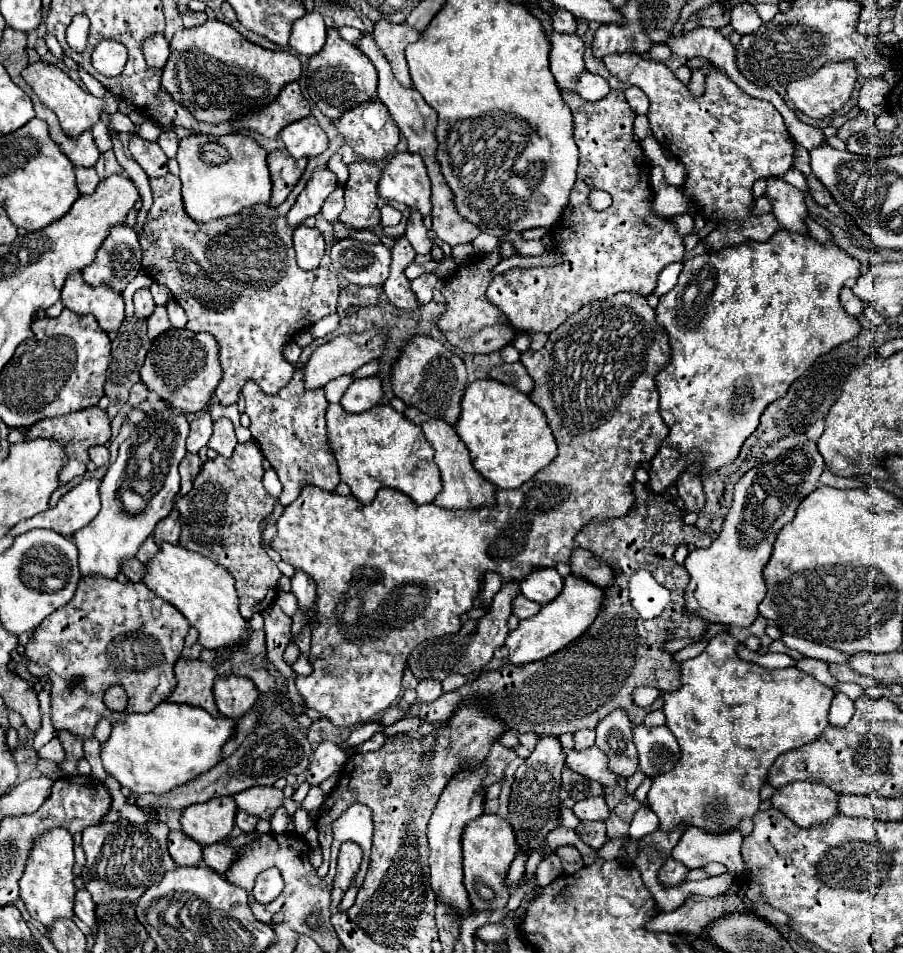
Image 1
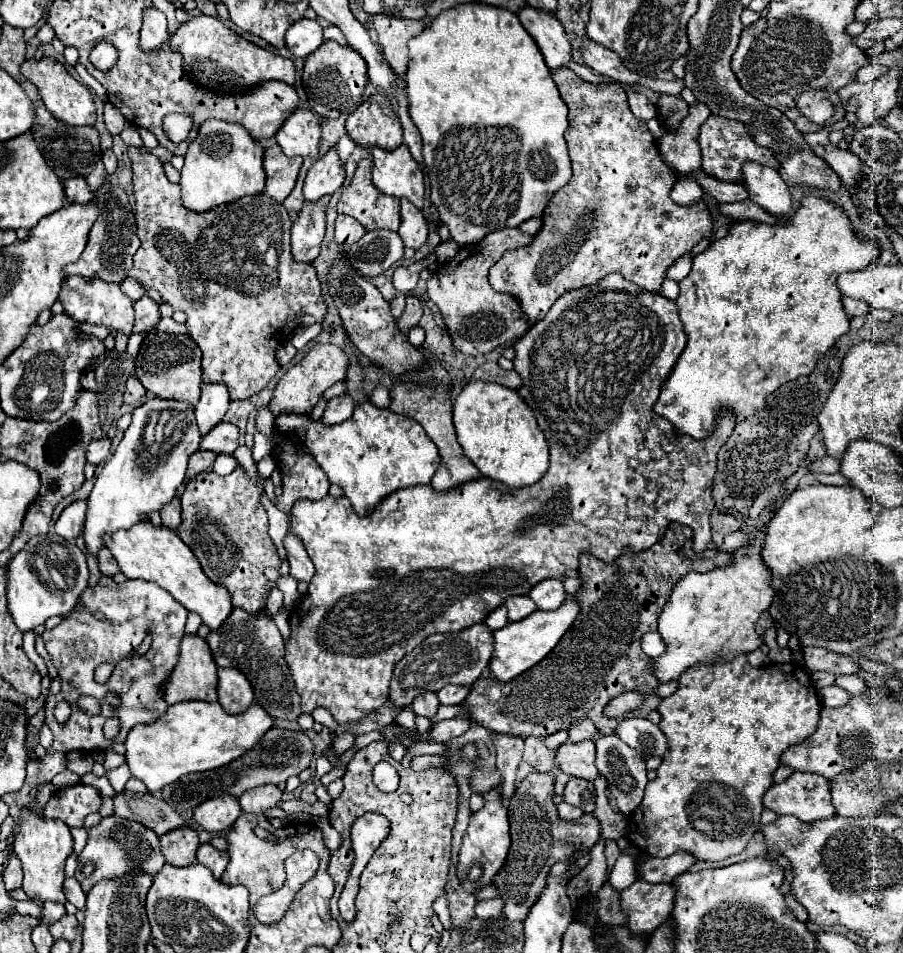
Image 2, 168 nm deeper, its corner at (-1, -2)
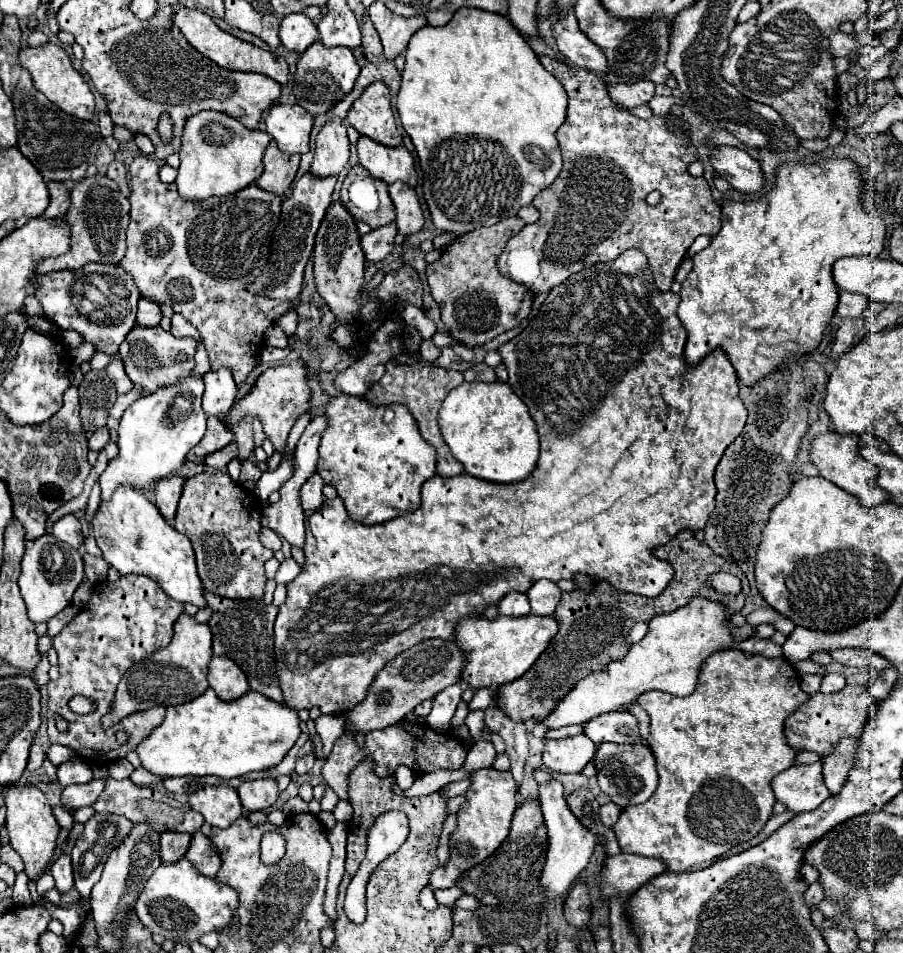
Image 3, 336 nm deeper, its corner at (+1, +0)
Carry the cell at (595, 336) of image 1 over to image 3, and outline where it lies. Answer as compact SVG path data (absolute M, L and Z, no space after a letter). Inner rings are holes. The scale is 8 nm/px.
M625 250L621 256L617 256L607 264L595 264L595 266L583 268L577 274L571 274L563 284L559 284L549 292L549 296L541 304L539 312L531 318L527 328L517 338L497 348L509 372L509 386L527 404L529 414L537 424L541 452L539 452L537 466L529 478L517 484L515 482L491 484L467 474L459 474L451 478L433 476L423 484L423 490L421 490L423 502L419 510L415 510L413 514L403 514L383 524L375 524L375 526L363 526L353 522L341 498L325 500L325 504L309 516L308 526L313 534L309 532L307 542L303 546L305 548L303 572L293 582L287 584L287 600L279 606L279 614L275 622L277 678L283 690L283 698L289 706L295 706L295 710L301 710L301 708L309 710L317 706L321 714L351 712L355 704L363 702L363 696L367 694L367 688L375 678L375 674L397 654L401 654L403 650L427 638L453 640L453 630L461 618L471 614L483 614L485 606L497 604L497 600L501 600L503 594L511 590L527 592L541 578L559 582L563 578L573 580L573 576L577 574L587 574L595 582L607 580L615 590L641 594L647 598L655 598L667 588L667 584L673 578L673 568L665 560L659 560L657 556L653 556L653 550L657 548L657 544L667 544L669 540L673 540L681 530L697 532L705 528L707 518L715 506L715 484L713 484L715 466L719 464L725 448L741 434L747 420L747 408L739 398L735 368L731 368L731 362L721 348L711 350L699 362L699 376L693 376L693 366L689 366L683 356L683 350L687 344L687 332L681 320L677 318L677 304L679 304L677 294L661 292L655 286L647 258L641 250ZM327 522L335 522L335 524L333 528L323 530ZM337 550L339 554L335 554Z

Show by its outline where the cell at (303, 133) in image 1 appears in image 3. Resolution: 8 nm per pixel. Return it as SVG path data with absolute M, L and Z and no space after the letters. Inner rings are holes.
M275 104L265 118L267 134L271 134L279 150L287 154L309 152L311 128L313 116L299 104Z

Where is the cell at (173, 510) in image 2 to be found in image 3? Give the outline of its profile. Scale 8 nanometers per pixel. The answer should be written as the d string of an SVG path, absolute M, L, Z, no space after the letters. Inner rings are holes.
M171 476L171 478L163 478L157 482L155 486L155 506L159 508L159 512L171 522L177 510L177 502L181 498L183 492L183 484L185 484L187 476Z

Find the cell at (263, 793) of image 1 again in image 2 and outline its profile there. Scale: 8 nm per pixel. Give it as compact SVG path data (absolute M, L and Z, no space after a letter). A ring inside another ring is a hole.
M259 786L255 790L247 790L239 798L239 804L241 804L243 812L263 814L281 802L281 794L283 792L277 786Z

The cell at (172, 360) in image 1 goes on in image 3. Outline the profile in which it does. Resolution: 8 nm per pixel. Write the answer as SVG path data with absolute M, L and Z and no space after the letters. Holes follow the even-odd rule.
M135 326L127 338L123 340L119 354L125 364L125 372L129 380L135 386L141 386L143 392L151 394L155 388L163 384L173 384L177 378L189 376L193 370L193 354L195 354L197 342L193 338L175 338L171 332L159 328L147 328L147 326Z

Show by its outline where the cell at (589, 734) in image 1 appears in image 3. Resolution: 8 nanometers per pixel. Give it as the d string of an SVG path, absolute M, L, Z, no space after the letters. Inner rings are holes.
M703 598L691 600L691 604L671 612L655 616L649 622L649 632L645 638L629 648L623 660L609 662L607 668L599 672L591 672L579 684L575 684L563 700L549 712L543 720L547 728L561 728L569 724L583 724L599 714L617 710L623 704L631 704L639 694L647 690L661 690L675 696L687 696L695 690L699 668L703 660L721 650L735 644L731 632L727 630L727 614L725 608L717 602L709 602Z

